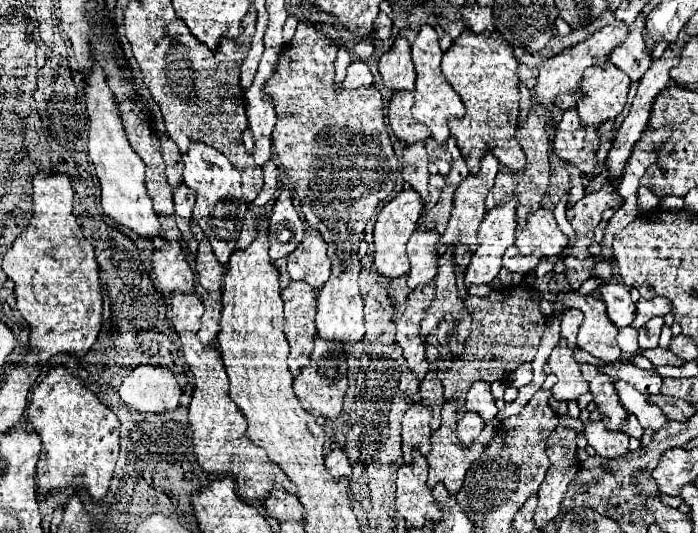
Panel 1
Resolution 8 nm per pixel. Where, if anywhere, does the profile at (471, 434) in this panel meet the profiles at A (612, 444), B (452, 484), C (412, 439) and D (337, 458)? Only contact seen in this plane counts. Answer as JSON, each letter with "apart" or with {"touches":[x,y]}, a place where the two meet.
{"A":"apart","B":{"touches":[459,438]},"C":"apart","D":"apart"}

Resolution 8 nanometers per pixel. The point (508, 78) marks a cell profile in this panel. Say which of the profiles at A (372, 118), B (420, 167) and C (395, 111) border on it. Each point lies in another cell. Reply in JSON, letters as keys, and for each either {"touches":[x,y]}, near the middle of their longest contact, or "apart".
{"A":"apart","B":"apart","C":"apart"}

